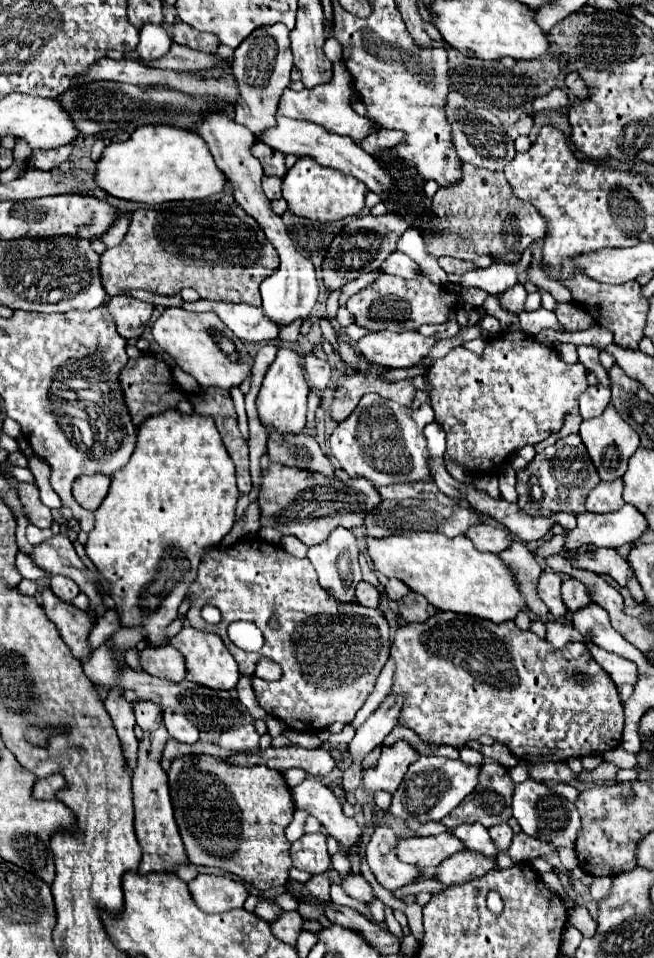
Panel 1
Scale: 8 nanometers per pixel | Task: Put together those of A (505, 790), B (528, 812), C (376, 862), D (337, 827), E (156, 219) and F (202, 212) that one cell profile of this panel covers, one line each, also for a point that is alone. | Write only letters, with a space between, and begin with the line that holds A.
A
B
C
D
E F

